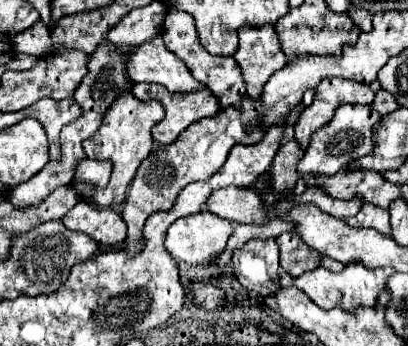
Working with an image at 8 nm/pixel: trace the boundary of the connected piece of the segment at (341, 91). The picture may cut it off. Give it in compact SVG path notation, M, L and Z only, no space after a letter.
M329 77L315 87L315 99L305 111L299 115L295 125L295 139L301 149L307 149L311 135L331 121L337 105L353 103L353 105L371 105L375 93L369 85L357 85L353 81L341 81L337 77Z

